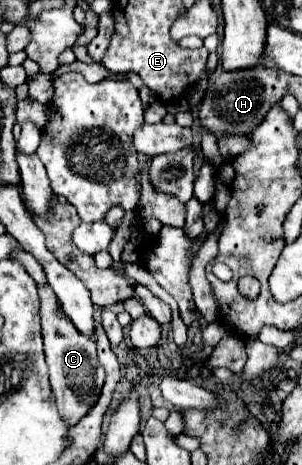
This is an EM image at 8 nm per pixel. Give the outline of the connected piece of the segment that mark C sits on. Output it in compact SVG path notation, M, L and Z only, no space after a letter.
M51 287L39 289L41 299L41 327L43 327L43 341L45 341L45 357L49 365L49 379L51 387L55 391L55 401L59 407L59 413L69 425L77 425L83 415L95 405L95 399L99 399L99 391L105 381L105 369L99 365L95 343L89 339L83 339L75 325L59 315L59 301Z

